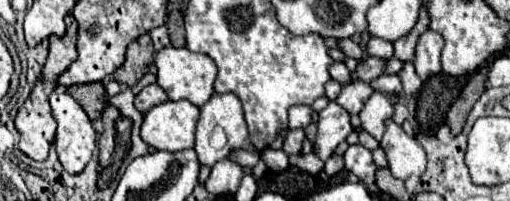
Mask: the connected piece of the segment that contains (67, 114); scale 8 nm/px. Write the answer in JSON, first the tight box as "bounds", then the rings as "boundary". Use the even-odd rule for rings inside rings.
{"bounds":[51,87,95,175],"boundary":[[[57,87],[51,97],[53,117],[57,121],[57,155],[67,173],[77,175],[89,163],[95,149],[95,129],[83,111],[83,107],[67,93],[65,87]]]}

